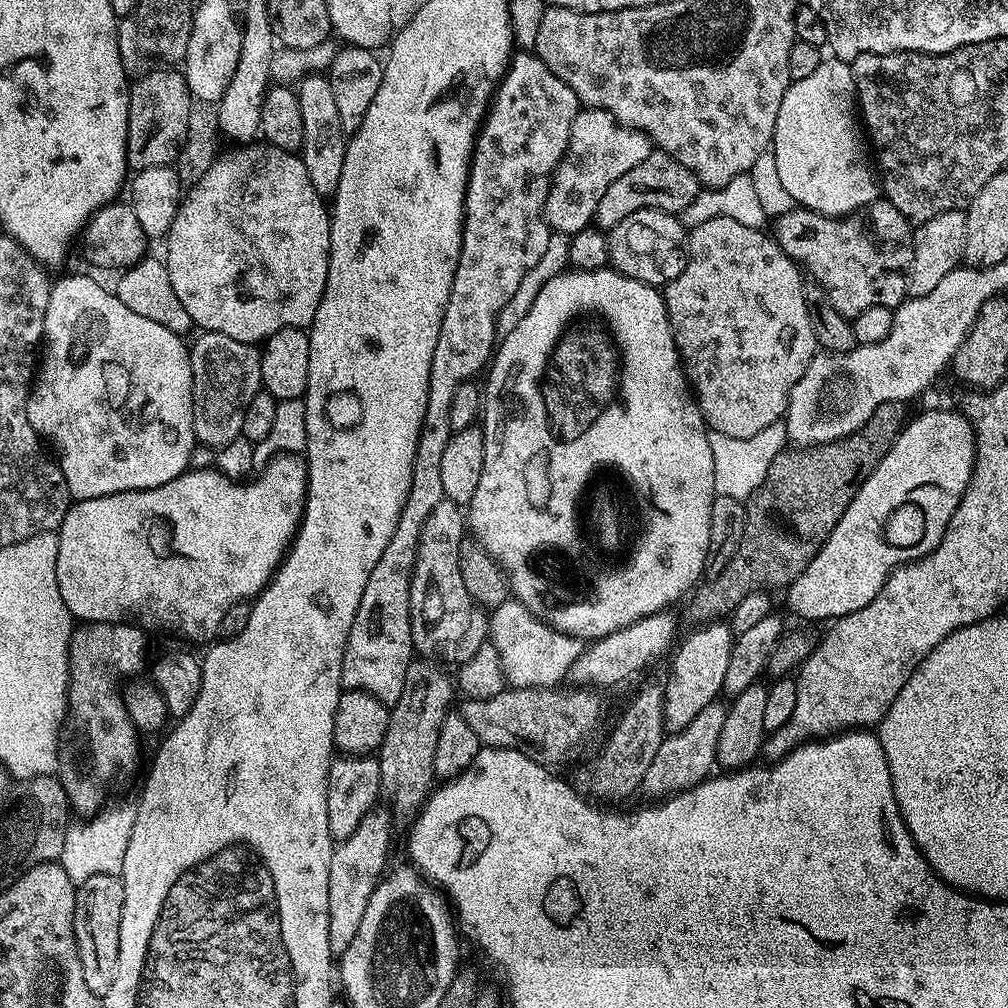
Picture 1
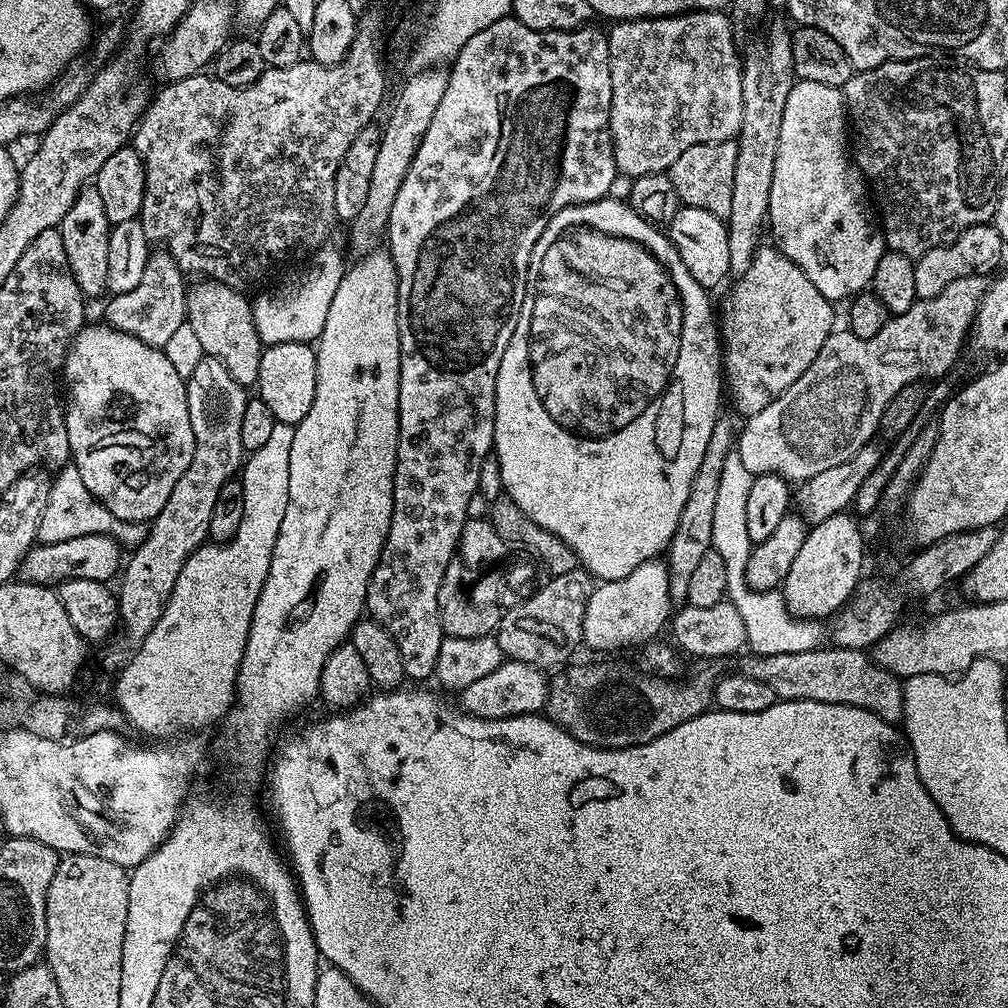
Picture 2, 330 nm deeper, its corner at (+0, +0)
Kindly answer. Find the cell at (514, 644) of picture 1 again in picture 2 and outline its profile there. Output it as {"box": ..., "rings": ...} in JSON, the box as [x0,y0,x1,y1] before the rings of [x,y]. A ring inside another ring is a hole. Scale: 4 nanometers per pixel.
{"box":[582,558,673,652],"rings":[[[660,558],[647,560],[630,570],[626,578],[606,580],[593,587],[582,618],[583,643],[600,652],[608,652],[611,648],[624,648],[642,640],[655,641],[663,628],[665,631],[673,610],[667,563]]]}

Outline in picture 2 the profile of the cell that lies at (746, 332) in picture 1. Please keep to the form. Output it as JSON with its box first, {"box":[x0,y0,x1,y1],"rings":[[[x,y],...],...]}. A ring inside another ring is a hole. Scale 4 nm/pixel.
{"box":[718,246,834,418],"rings":[[[776,246],[757,248],[750,262],[750,270],[739,273],[735,280],[736,285],[724,308],[724,317],[719,317],[718,331],[722,341],[722,376],[726,381],[727,395],[728,392],[732,395],[732,404],[741,412],[741,417],[747,418],[758,414],[758,410],[766,410],[774,398],[790,390],[790,386],[794,386],[794,382],[798,382],[798,378],[810,370],[810,362],[818,358],[818,350],[822,350],[826,338],[834,331],[834,304]]]}

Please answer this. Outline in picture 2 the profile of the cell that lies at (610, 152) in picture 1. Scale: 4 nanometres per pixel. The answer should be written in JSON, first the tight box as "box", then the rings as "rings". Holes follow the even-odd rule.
{"box":[608,10,742,178],"rings":[[[693,10],[679,12],[677,16],[655,16],[649,20],[622,20],[611,25],[608,32],[608,49],[610,50],[610,122],[608,129],[612,135],[612,149],[617,173],[621,177],[635,178],[654,174],[667,173],[669,168],[678,162],[678,158],[690,146],[713,144],[723,140],[739,137],[742,126],[742,56],[736,53],[736,36],[732,33],[733,21],[720,10]]]}

